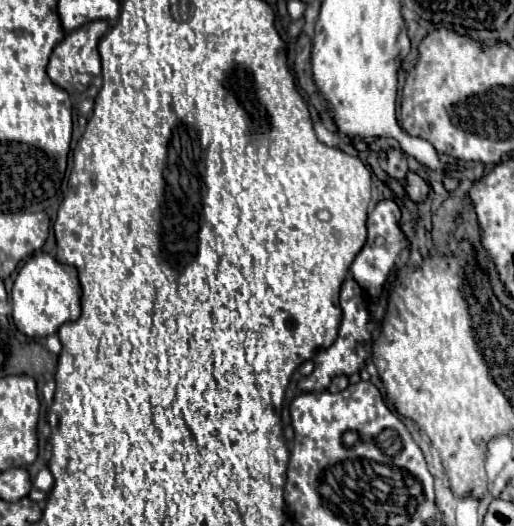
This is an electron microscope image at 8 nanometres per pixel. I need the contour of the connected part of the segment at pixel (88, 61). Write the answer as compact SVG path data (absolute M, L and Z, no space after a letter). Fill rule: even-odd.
M90 21L78 29L74 29L72 33L68 33L60 45L56 45L56 49L52 51L50 55L50 63L46 67L46 73L48 77L52 79L52 83L64 91L68 91L70 95L72 93L78 93L78 91L84 91L82 85L76 85L72 81L72 75L74 73L88 73L92 77L98 77L100 75L100 53L98 53L98 41L102 39L102 35L108 31L108 23L106 21Z

